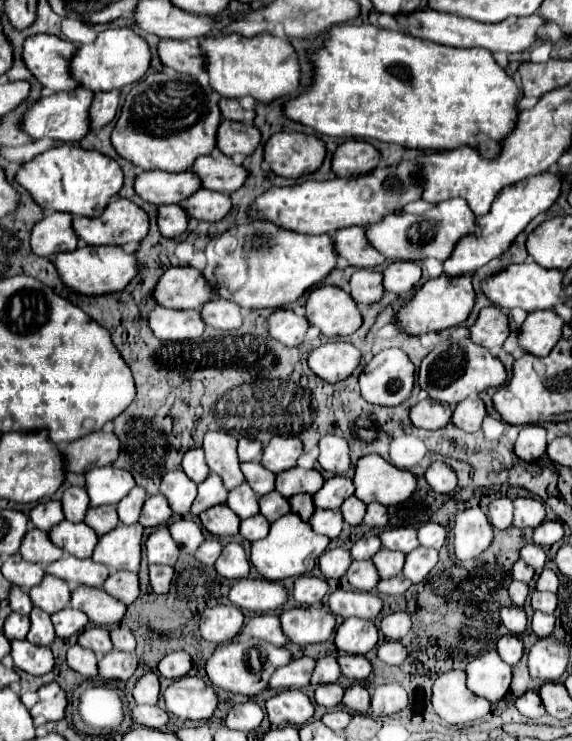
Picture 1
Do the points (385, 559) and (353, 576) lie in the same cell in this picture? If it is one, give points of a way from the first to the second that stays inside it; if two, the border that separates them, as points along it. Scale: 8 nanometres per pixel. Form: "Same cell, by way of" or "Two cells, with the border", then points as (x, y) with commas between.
Two cells, with the border (372, 559), (372, 562), (374, 562), (376, 568), (378, 569), (378, 574), (380, 574), (381, 579)

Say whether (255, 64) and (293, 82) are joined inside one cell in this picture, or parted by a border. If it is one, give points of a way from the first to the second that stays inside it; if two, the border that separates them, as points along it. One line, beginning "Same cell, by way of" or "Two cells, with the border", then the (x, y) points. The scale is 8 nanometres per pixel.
Same cell, by way of (276, 71)

